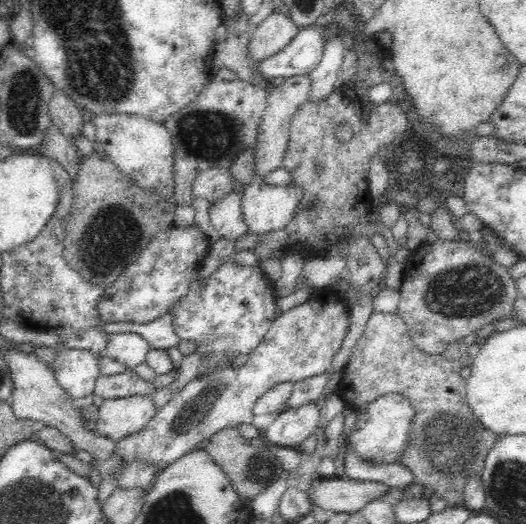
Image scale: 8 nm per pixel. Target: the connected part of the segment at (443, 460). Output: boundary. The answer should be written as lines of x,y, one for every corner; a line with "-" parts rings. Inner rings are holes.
373,312
367,319
367,325
358,344
349,357
348,363
339,373
338,393
344,399
346,406
357,411
364,410
376,399
398,393
405,396
414,408
413,423
411,425
412,439
406,444
397,463
408,468
412,473
413,485
421,485
431,495
444,499
448,508
462,505
464,502
464,487
472,475
482,475
486,467
486,457
496,443
496,435
482,427
478,418
474,417
472,409
467,404
466,379
460,374
463,365
460,357
447,360
442,354
428,355
417,349
410,338
408,328
399,314

